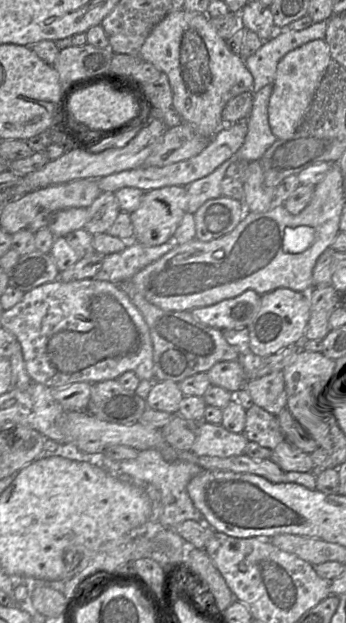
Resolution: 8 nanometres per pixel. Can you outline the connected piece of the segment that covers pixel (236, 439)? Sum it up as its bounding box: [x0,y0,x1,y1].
[191,421,248,458]

